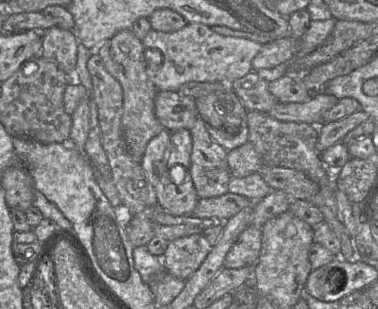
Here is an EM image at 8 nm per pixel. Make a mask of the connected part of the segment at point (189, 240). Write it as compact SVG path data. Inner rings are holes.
M201 234L170 241L162 257L165 270L186 281L202 264L211 246Z

